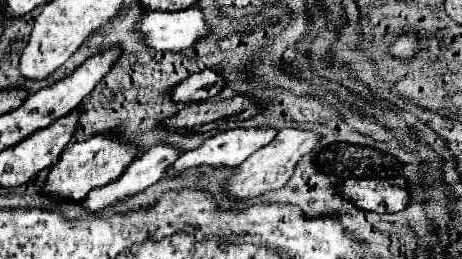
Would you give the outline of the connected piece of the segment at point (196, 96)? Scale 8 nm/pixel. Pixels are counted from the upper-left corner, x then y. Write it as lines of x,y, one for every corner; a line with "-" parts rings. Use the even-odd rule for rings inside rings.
204,68
200,72
188,76
178,86
174,86
172,100
174,102
202,102
202,100
214,98
224,88
226,88
226,80
224,80
222,72

